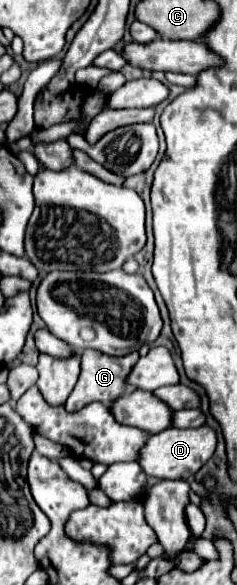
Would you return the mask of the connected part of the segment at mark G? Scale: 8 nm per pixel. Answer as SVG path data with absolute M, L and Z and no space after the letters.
M85 349L83 355L81 355L81 375L79 375L79 381L75 385L75 389L71 391L65 407L69 411L77 411L81 409L83 405L87 403L93 403L93 401L99 401L99 403L113 403L115 397L123 395L123 393L131 393L135 387L127 385L125 379L131 371L131 367L137 363L139 359L139 353L129 353L125 357L95 357L95 349Z

